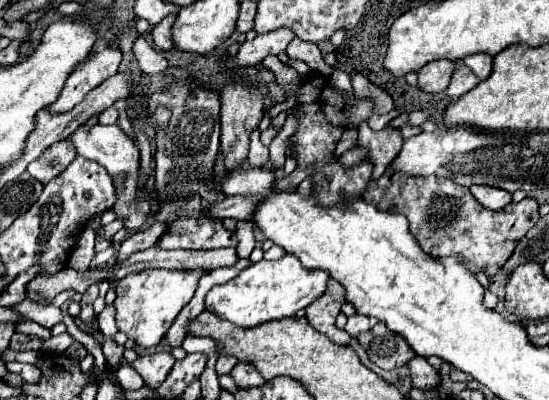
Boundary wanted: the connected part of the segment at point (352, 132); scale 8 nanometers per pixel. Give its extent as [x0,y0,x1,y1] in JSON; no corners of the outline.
[335,127,358,157]

